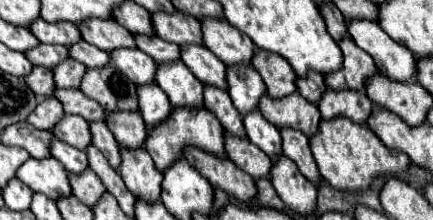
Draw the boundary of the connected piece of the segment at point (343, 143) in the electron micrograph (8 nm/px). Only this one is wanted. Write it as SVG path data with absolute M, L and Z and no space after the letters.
M333 117L333 119L321 119L319 131L309 137L309 147L313 153L313 159L319 167L321 177L341 191L353 191L359 193L373 181L375 175L399 175L407 169L409 159L401 151L387 149L381 139L365 125L365 123L353 123L345 117Z

